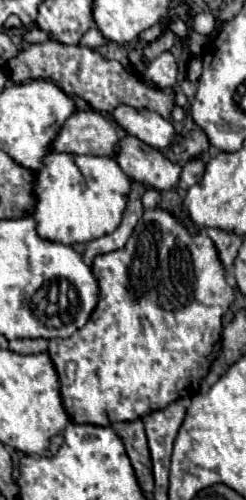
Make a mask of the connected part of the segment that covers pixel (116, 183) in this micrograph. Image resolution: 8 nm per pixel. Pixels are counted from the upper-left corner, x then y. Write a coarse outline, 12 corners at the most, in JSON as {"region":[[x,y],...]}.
{"region":[[51,151],[35,171],[39,237],[87,243],[121,223],[113,157]]}

